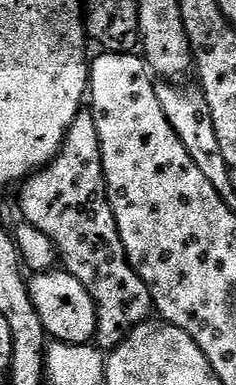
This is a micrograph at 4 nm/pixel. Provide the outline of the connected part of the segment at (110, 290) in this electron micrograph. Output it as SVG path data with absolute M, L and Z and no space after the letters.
M89 111L78 113L75 122L69 127L67 138L63 140L59 154L49 165L44 165L42 169L32 173L22 182L19 191L19 205L23 208L22 220L37 227L37 231L41 231L53 241L62 268L72 273L93 299L97 313L94 344L103 351L115 349L138 325L142 325L152 316L153 306L149 287L145 287L143 280L135 274L133 267L127 261L125 247L121 243L117 223L113 219L101 159L101 139L97 135L97 123Z

